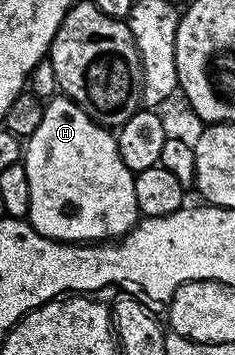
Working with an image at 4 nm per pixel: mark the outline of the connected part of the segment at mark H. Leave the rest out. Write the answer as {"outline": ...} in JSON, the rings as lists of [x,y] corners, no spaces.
{"outline":[[[55,95],[45,102],[45,106],[44,119],[40,119],[40,127],[36,127],[36,131],[32,131],[32,135],[24,145],[24,164],[28,171],[28,191],[32,191],[30,216],[28,218],[30,225],[40,235],[63,243],[109,243],[115,239],[120,239],[138,224],[140,214],[136,207],[134,174],[130,172],[129,167],[120,159],[117,136],[109,128],[97,125],[72,99]]]}

